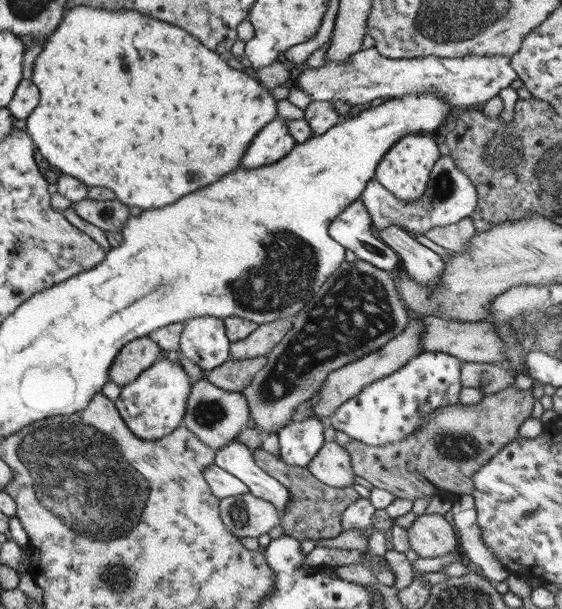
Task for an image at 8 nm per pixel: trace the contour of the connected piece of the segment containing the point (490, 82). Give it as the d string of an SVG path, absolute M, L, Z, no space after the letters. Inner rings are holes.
M373 47L360 50L350 56L346 62L328 62L320 68L304 70L296 80L296 86L304 89L314 101L346 100L358 103L370 103L385 97L400 97L411 93L435 93L445 99L451 107L460 111L483 107L489 99L496 97L519 79L512 69L511 59L505 56L469 55L460 58L418 57L408 60L394 60L382 57Z

